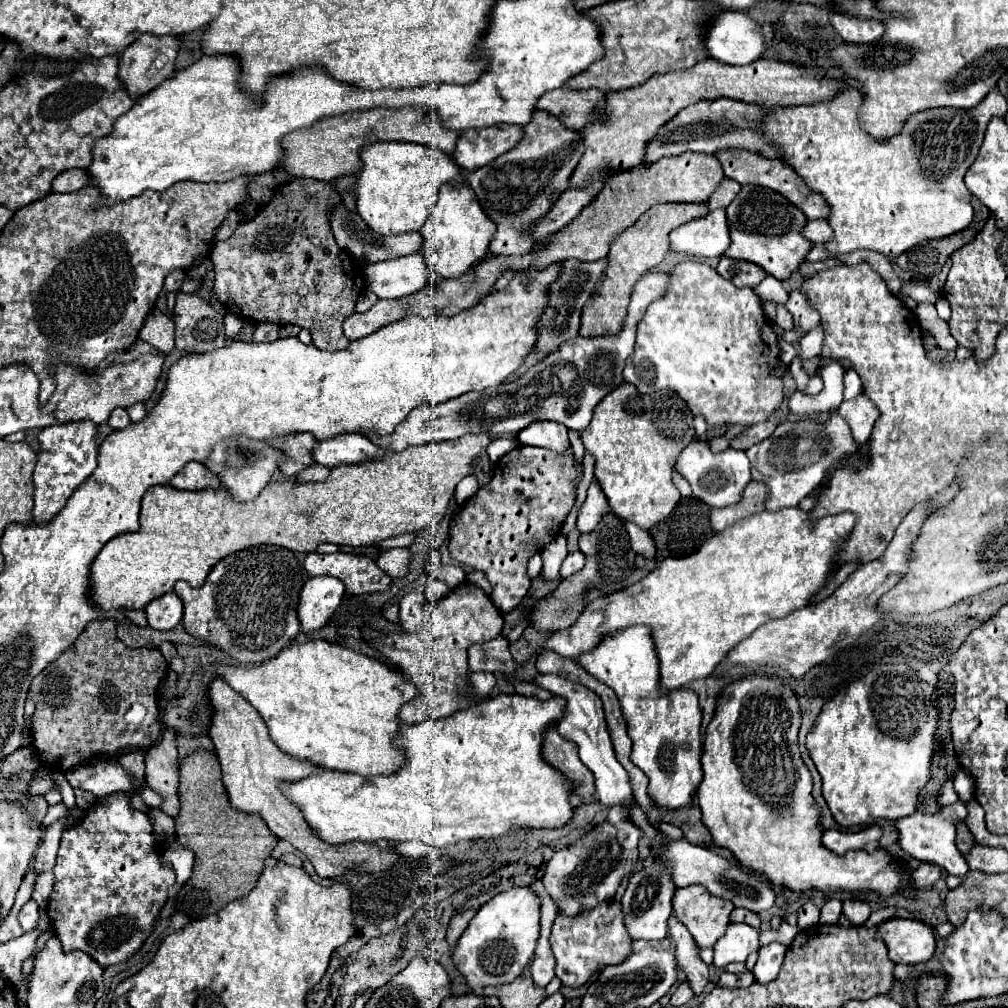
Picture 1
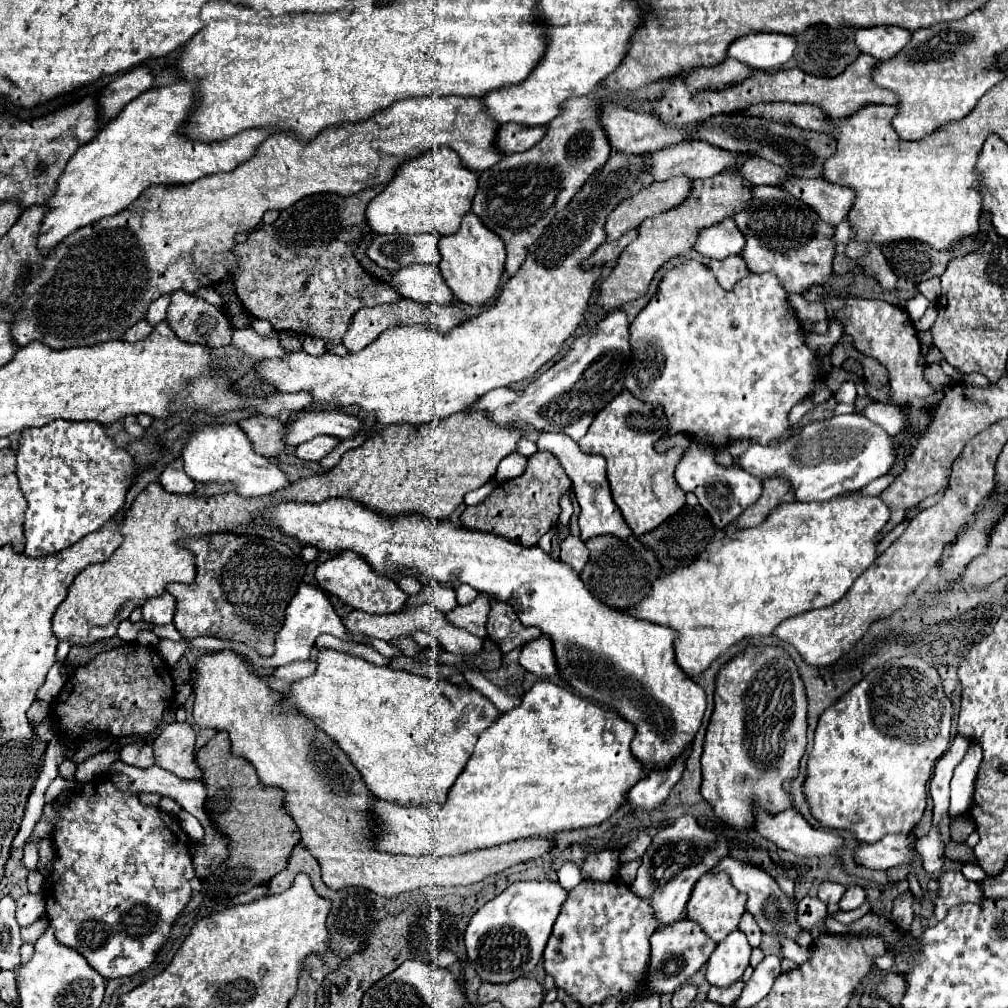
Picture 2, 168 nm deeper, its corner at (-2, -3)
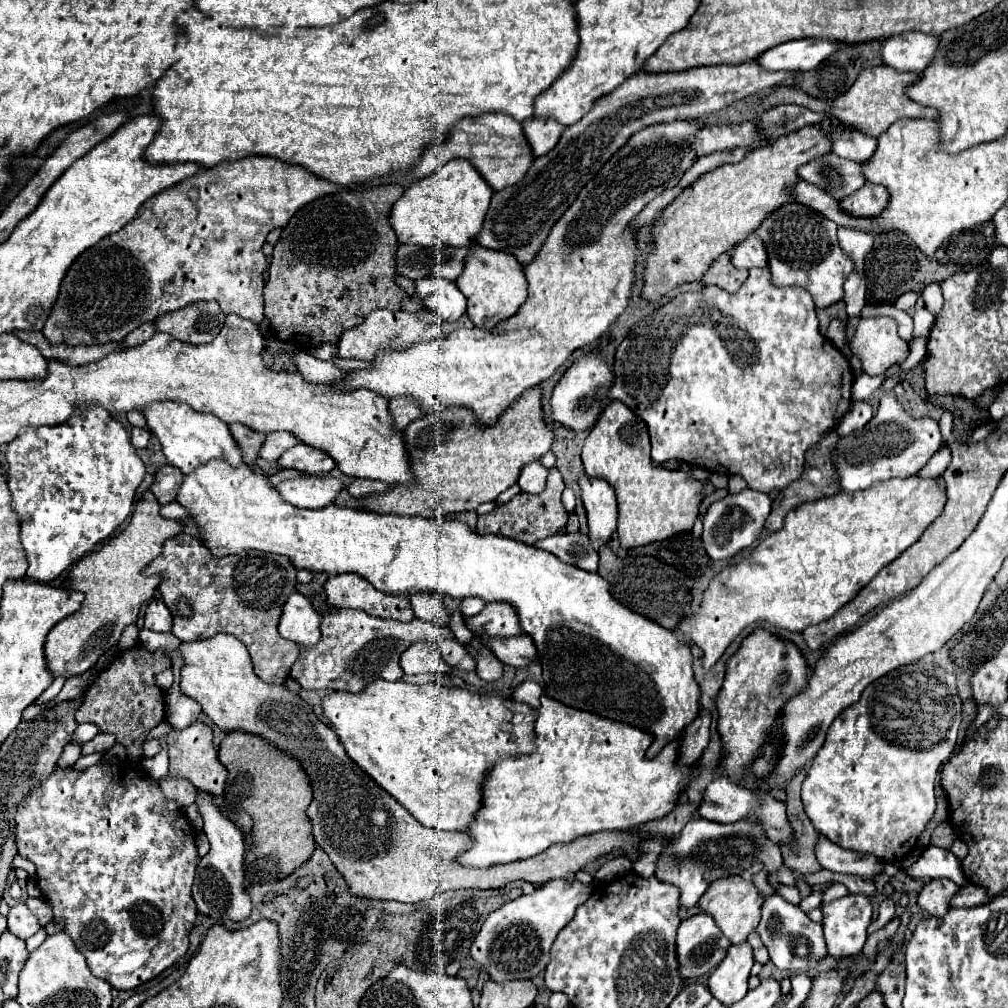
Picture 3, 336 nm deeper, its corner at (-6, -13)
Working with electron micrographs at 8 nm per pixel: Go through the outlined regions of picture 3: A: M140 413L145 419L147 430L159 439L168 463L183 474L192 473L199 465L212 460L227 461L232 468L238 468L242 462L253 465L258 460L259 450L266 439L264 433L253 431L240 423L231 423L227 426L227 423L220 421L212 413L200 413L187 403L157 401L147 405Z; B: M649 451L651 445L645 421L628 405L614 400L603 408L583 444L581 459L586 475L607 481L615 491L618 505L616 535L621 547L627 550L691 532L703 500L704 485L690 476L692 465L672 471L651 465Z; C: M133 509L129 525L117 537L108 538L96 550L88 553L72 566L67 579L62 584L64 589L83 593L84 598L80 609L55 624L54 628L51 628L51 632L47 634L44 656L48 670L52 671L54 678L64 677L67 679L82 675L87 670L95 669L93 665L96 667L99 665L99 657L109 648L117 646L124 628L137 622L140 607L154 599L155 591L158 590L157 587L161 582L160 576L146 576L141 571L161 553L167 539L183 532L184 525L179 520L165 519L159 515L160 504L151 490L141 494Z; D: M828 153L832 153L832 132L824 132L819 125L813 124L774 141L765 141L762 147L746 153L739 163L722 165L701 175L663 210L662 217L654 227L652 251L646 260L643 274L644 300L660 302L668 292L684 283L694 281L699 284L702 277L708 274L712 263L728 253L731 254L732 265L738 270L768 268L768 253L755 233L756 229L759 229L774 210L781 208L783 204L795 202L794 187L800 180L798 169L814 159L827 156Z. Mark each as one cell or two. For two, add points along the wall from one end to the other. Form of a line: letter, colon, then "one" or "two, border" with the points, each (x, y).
A: two, border (228, 426), (234, 443), (240, 450), (242, 461)
B: one
C: one
D: two, border (754, 232), (751, 232), (728, 252)

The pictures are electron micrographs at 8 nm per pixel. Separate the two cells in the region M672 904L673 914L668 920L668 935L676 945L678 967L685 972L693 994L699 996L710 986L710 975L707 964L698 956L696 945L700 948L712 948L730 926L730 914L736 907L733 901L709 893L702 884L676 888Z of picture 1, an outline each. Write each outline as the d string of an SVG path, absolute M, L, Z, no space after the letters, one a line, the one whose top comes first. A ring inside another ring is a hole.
M702 884L676 888L672 904L673 915L687 927L690 936L700 948L712 948L717 943L730 926L730 914L736 908L733 901L712 895Z
M672 914L668 920L668 935L676 945L678 967L685 972L689 987L695 996L703 994L704 989L710 986L707 964L699 958L696 943L690 936L687 927Z

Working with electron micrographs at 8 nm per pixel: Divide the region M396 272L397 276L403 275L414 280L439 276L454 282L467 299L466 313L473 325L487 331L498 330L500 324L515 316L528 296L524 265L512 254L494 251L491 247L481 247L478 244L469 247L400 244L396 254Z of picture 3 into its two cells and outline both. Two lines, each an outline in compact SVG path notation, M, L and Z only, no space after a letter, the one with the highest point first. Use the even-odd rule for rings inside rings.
M400 244L396 254L397 276L403 275L414 280L439 276L454 282L463 273L471 248L451 247L447 244L432 247Z
M478 244L472 245L463 273L454 283L467 299L466 313L473 325L487 331L498 330L500 324L515 316L528 296L524 265L512 254L494 251L491 247L481 247Z

